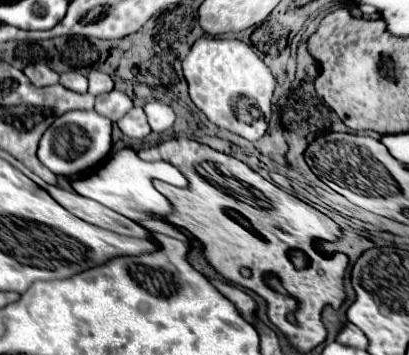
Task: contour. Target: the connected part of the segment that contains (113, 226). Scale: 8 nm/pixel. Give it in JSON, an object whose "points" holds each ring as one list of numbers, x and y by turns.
{"points":[[46,184,46,190,48,194,54,196,54,200,64,206,70,214,82,218,84,222,90,222,98,228,104,228,104,230,110,230,110,232,116,232,116,234,122,234,122,236,134,236,134,238,150,238,150,234,138,226,136,222,120,216,118,212,90,200,90,198,84,198,76,192,68,192,68,190,62,190,58,186,50,186]]}

